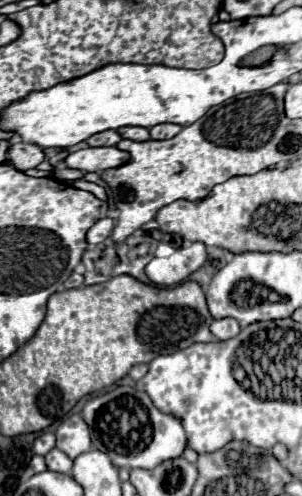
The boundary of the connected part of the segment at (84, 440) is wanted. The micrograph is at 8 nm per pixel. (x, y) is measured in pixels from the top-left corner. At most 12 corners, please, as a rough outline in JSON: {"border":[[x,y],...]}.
{"border":[[79,414],[62,419],[57,448],[69,458],[91,448],[89,428]]}

